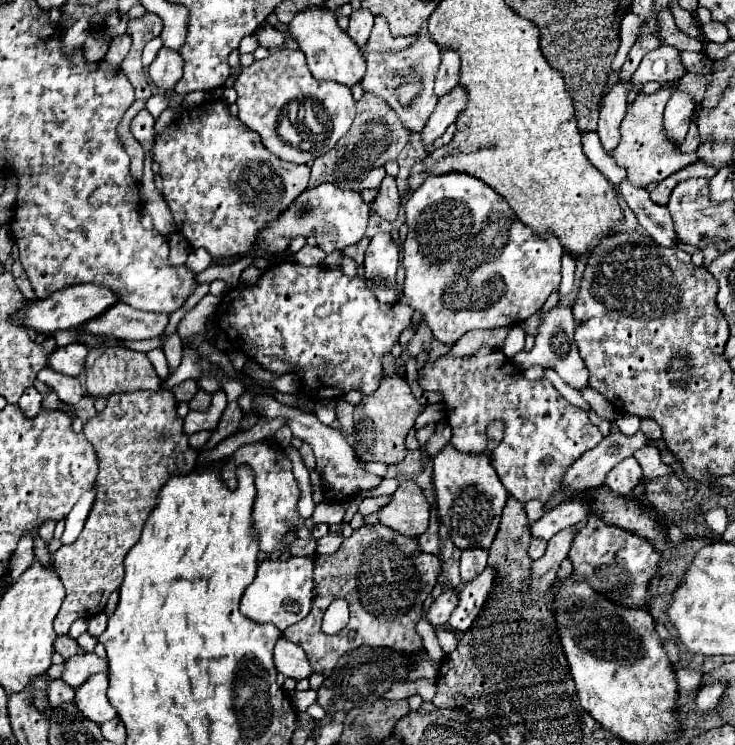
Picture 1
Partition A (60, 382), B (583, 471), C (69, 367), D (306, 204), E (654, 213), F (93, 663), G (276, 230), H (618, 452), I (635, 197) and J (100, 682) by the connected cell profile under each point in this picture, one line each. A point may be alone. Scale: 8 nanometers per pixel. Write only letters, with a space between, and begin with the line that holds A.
A
B H
C
D G
E I
F
J

